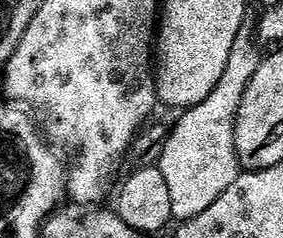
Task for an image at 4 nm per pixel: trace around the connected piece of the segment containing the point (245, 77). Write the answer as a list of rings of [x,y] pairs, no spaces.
[[[245,29],[236,38],[232,59],[226,65],[222,81],[218,81],[214,93],[210,93],[200,106],[191,108],[190,113],[181,114],[184,116],[177,121],[176,128],[171,128],[168,140],[164,142],[158,166],[170,189],[173,220],[198,217],[198,213],[210,209],[210,205],[214,205],[214,201],[218,201],[218,197],[222,197],[222,193],[226,193],[226,189],[230,189],[230,185],[234,185],[236,178],[242,174],[240,159],[236,155],[234,129],[246,85],[250,85],[258,62],[257,44],[250,31]]]

